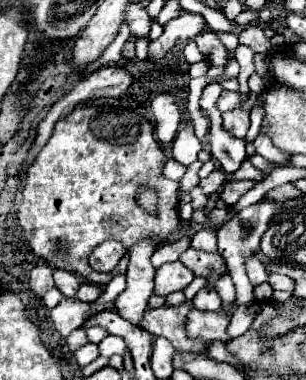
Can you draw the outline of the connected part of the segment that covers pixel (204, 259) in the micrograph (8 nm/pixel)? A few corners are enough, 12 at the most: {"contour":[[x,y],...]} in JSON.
{"contour":[[189,248],[179,258],[189,270],[221,270],[227,274],[219,252]]}

